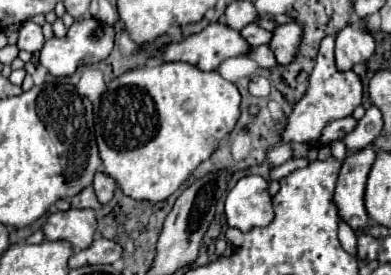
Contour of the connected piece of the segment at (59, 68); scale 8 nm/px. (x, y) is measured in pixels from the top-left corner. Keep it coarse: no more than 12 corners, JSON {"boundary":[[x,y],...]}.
{"boundary":[[86,17],[66,37],[52,37],[40,65],[70,77],[102,61],[114,47],[114,27]]}

